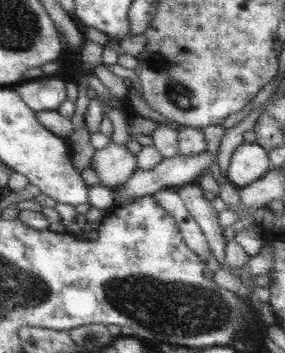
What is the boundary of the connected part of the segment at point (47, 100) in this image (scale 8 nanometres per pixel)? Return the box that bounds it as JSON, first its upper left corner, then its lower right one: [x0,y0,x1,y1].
[16,77,66,113]

